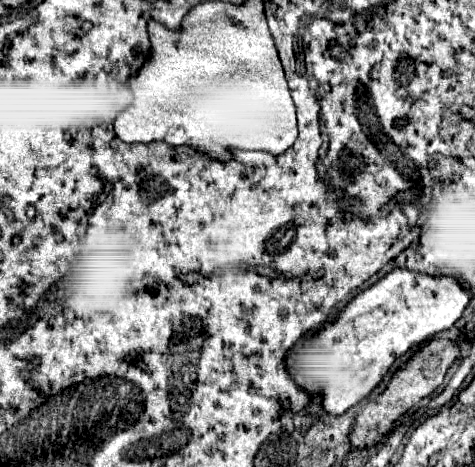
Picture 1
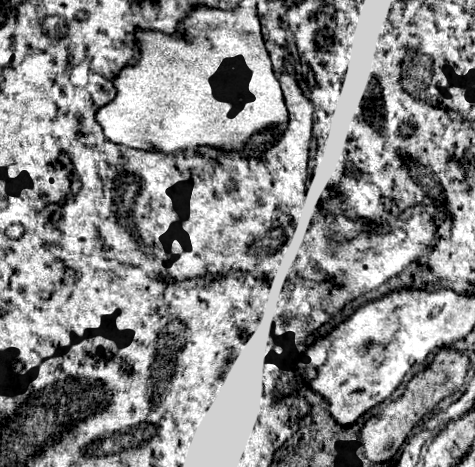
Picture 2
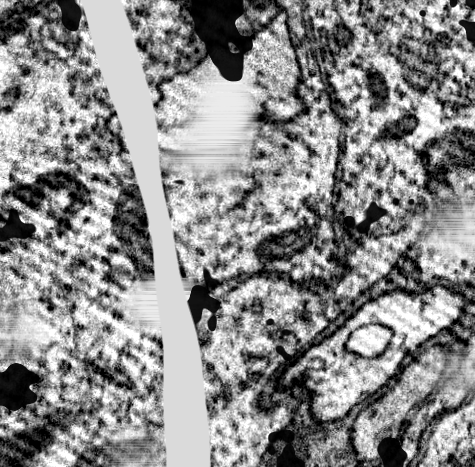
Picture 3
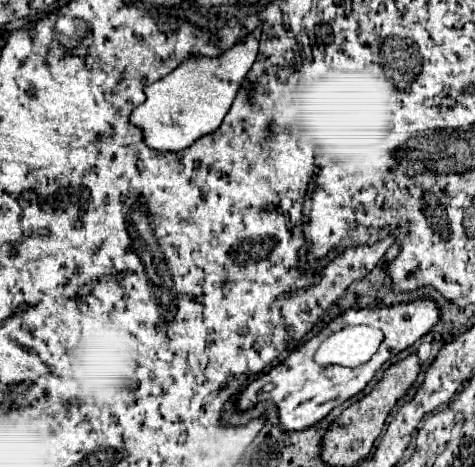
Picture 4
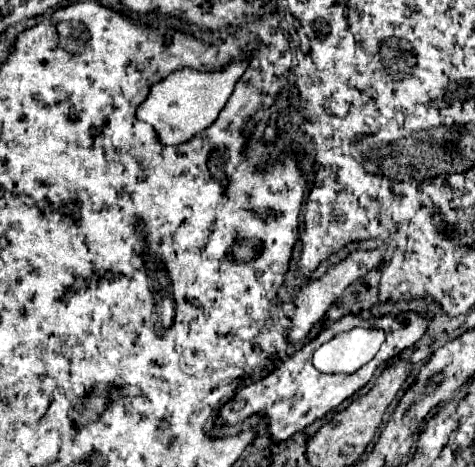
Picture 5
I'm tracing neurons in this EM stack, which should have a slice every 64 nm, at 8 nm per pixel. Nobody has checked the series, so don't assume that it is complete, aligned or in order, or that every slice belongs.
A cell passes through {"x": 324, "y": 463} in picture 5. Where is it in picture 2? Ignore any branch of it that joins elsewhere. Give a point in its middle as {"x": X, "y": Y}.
{"x": 382, "y": 437}

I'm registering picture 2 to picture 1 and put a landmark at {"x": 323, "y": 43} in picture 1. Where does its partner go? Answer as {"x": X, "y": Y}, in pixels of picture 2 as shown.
{"x": 314, "y": 40}

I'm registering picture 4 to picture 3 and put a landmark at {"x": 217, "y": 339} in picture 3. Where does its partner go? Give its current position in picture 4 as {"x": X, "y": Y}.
{"x": 198, "y": 342}

